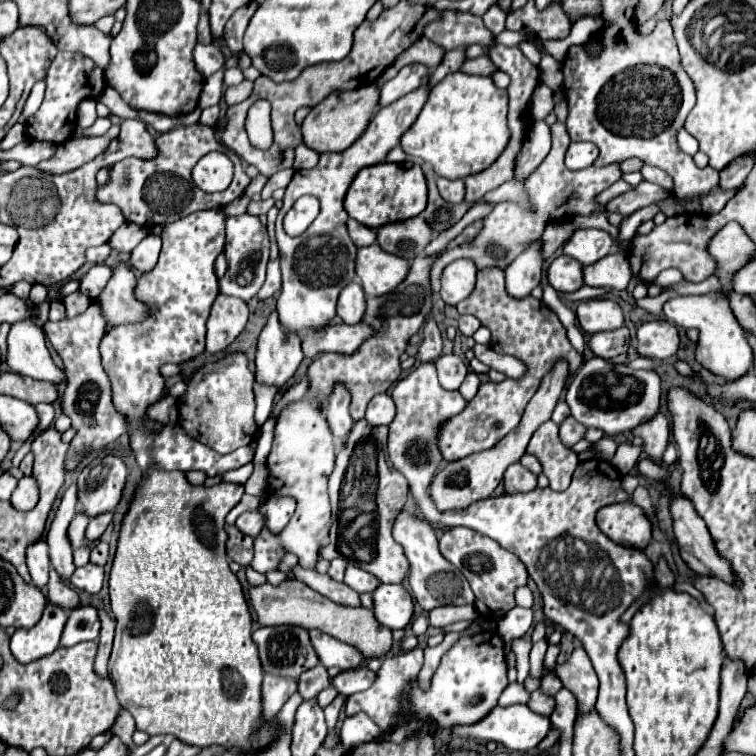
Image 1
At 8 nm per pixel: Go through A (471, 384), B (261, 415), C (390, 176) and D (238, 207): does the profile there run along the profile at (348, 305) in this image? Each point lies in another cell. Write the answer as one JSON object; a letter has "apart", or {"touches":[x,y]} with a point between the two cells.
{"A":"apart","B":"apart","C":"apart","D":"apart"}

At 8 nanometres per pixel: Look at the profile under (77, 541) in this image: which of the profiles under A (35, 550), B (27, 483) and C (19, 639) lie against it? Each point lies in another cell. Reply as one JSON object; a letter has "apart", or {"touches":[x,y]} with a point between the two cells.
{"A":"apart","B":"apart","C":"apart"}

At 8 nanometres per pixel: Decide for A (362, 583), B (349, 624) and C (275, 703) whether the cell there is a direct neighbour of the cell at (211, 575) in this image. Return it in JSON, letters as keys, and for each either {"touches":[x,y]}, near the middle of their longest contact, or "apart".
{"A":"apart","B":{"touches":[248,601]},"C":{"touches":[260,700]}}

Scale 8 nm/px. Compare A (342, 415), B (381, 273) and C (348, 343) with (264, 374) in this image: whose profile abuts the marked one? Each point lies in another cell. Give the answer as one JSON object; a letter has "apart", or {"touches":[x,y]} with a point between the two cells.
{"A":"apart","B":"apart","C":{"touches":[300,347]}}

